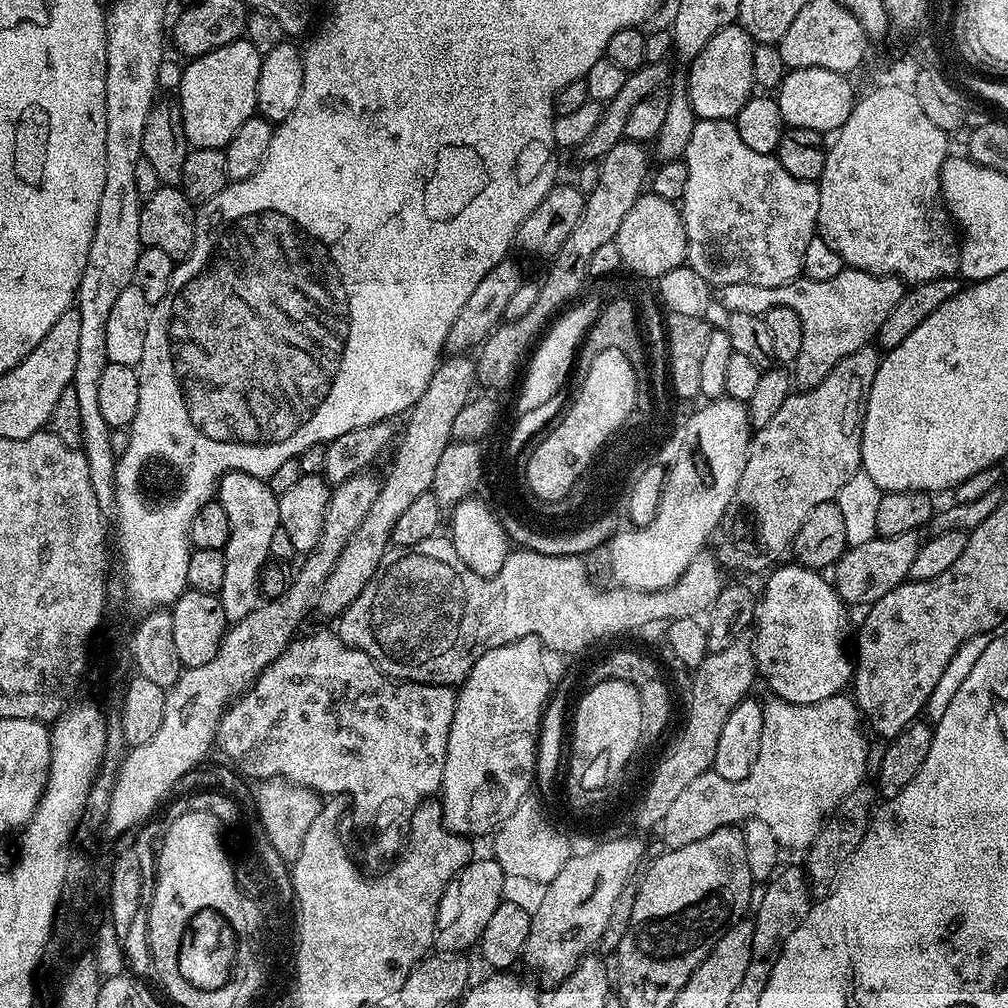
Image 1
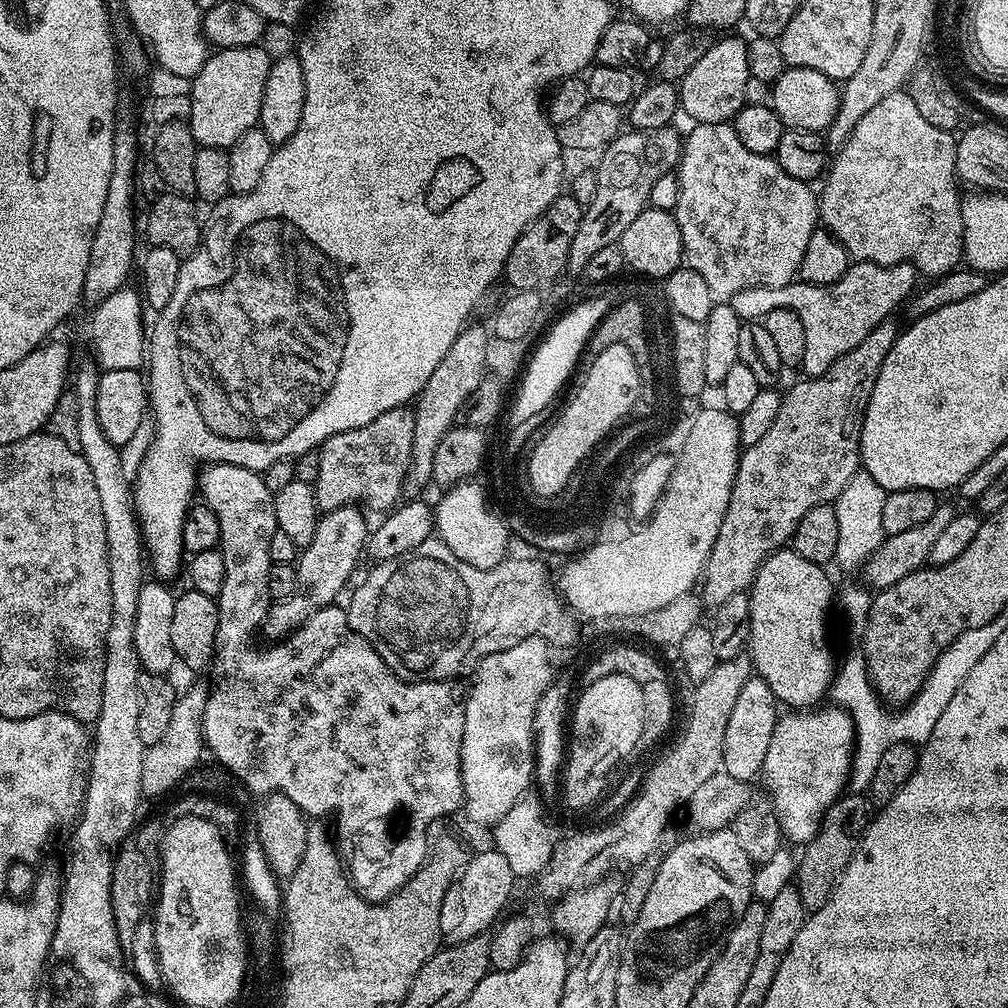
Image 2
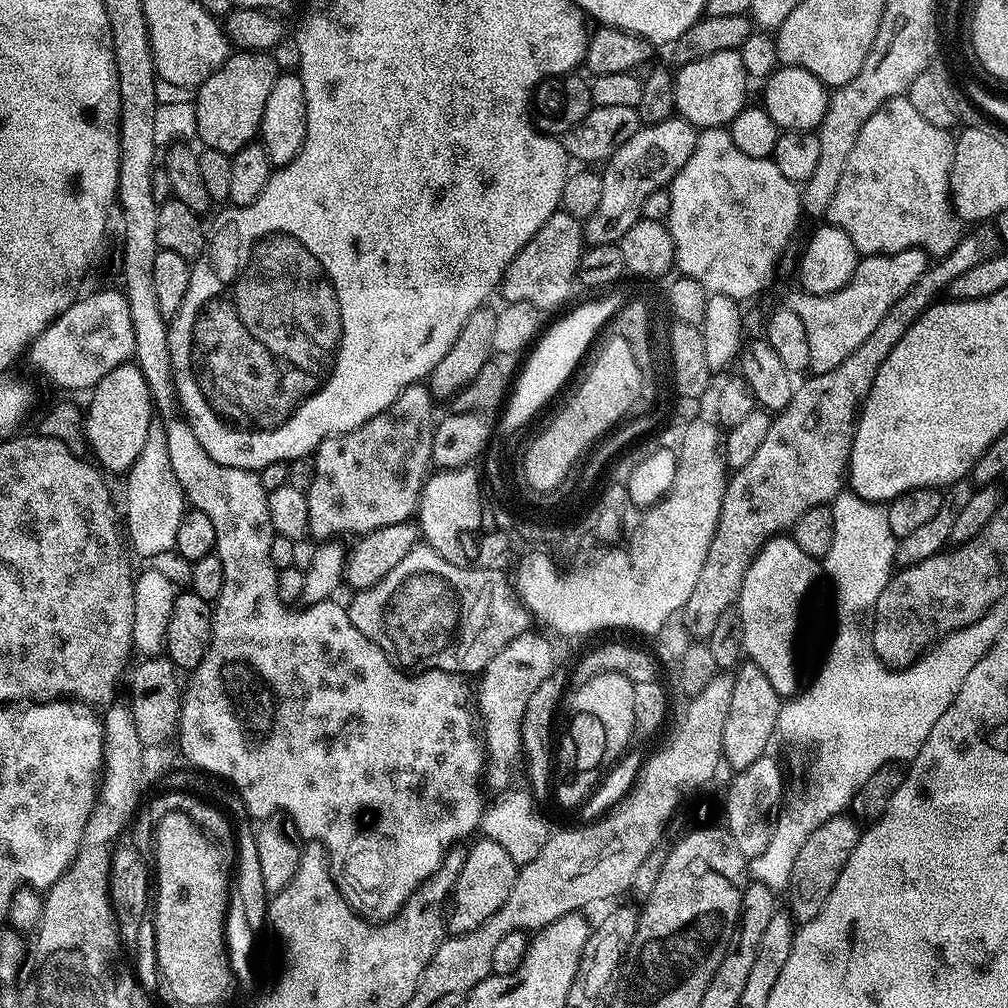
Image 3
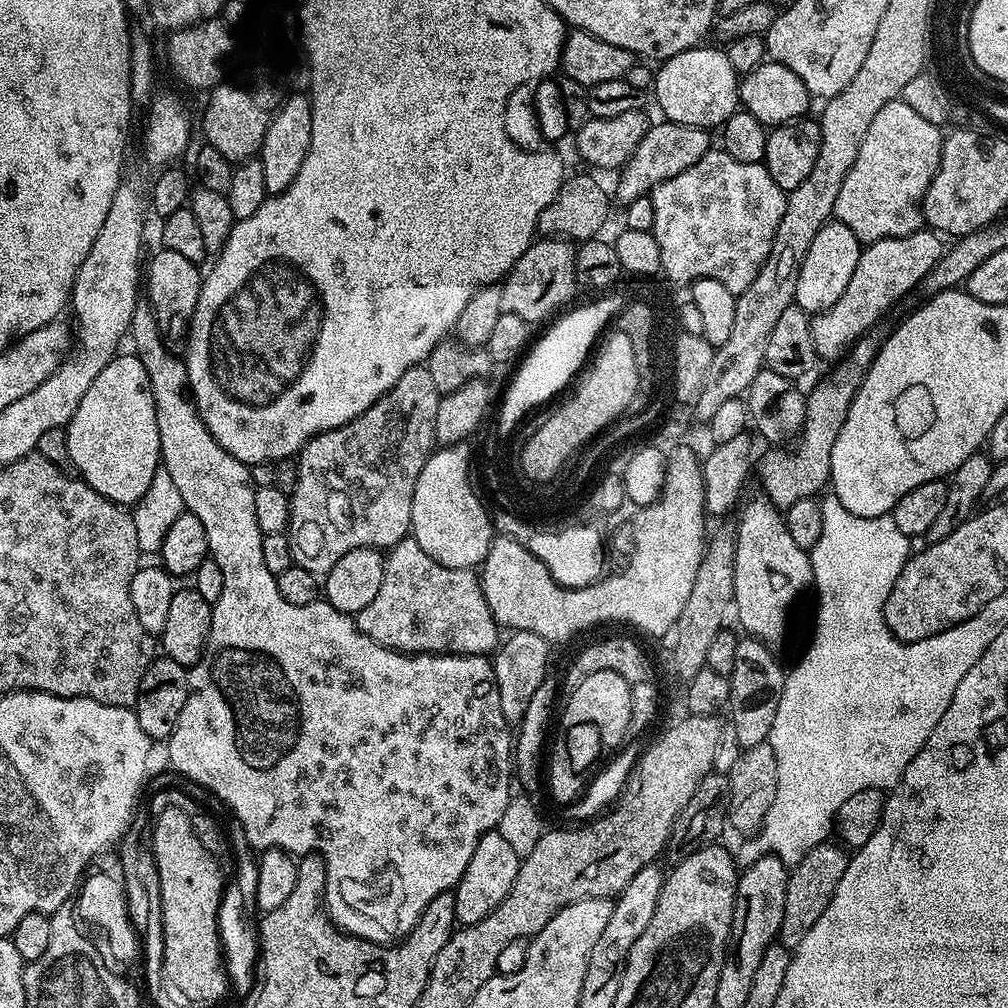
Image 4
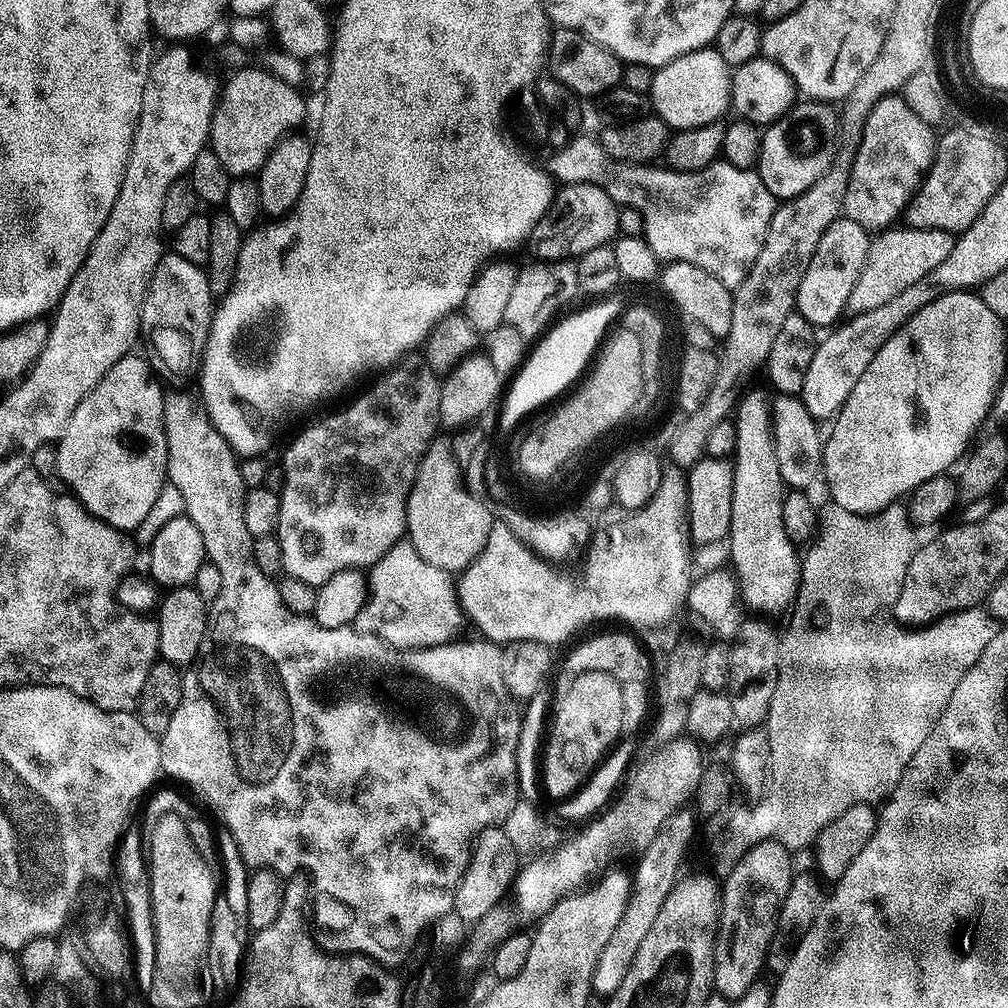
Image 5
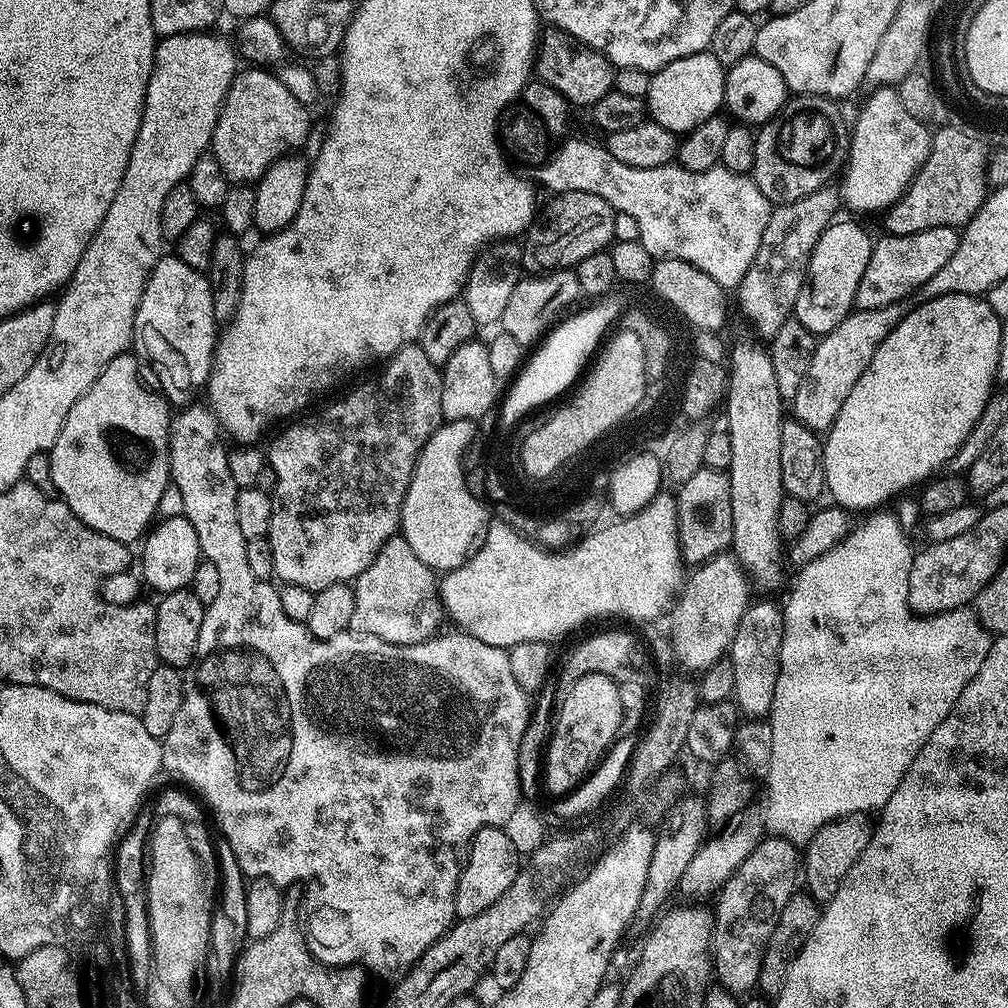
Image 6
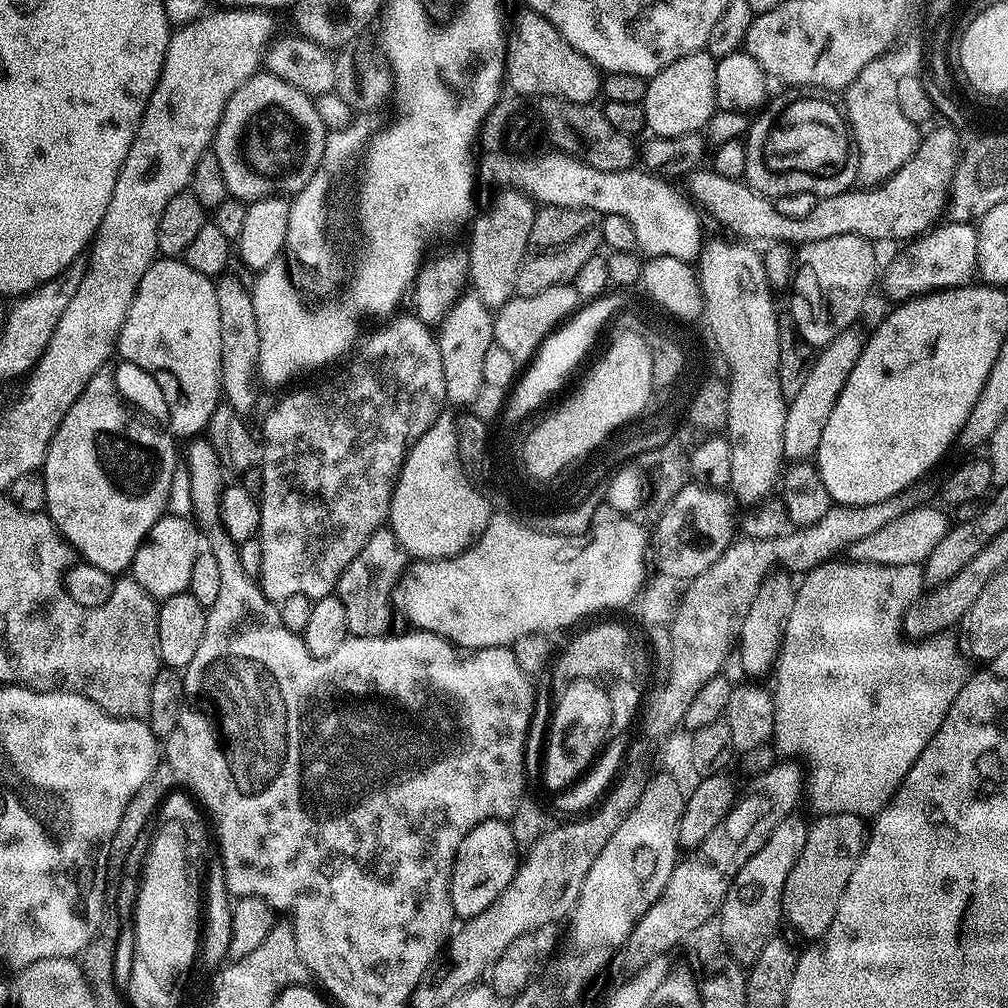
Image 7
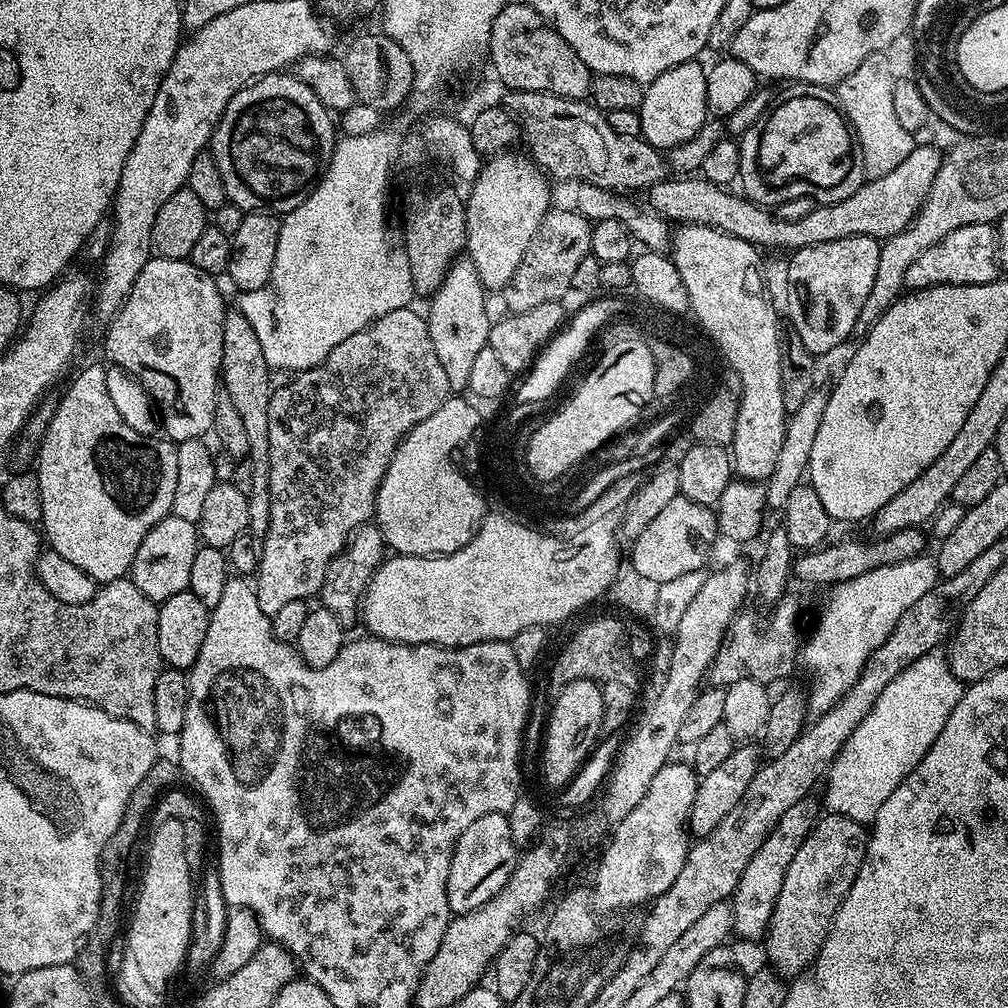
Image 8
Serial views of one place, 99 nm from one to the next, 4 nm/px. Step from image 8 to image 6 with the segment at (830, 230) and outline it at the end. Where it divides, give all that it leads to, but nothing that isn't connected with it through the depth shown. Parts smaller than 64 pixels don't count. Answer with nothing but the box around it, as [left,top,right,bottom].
[883,126,986,236]

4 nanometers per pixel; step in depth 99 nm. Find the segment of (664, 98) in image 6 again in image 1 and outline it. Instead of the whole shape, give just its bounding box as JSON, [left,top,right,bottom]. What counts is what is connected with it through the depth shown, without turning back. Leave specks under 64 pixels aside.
[686,23,754,120]

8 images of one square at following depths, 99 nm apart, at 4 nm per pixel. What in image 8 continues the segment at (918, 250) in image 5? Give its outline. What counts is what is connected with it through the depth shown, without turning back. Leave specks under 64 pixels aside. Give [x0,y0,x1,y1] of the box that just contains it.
[904,224,998,290]

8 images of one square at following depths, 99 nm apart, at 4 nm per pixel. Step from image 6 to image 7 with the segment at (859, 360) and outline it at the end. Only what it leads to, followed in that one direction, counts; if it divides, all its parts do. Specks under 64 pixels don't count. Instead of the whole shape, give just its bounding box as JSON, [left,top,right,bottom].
[783,327,865,462]

